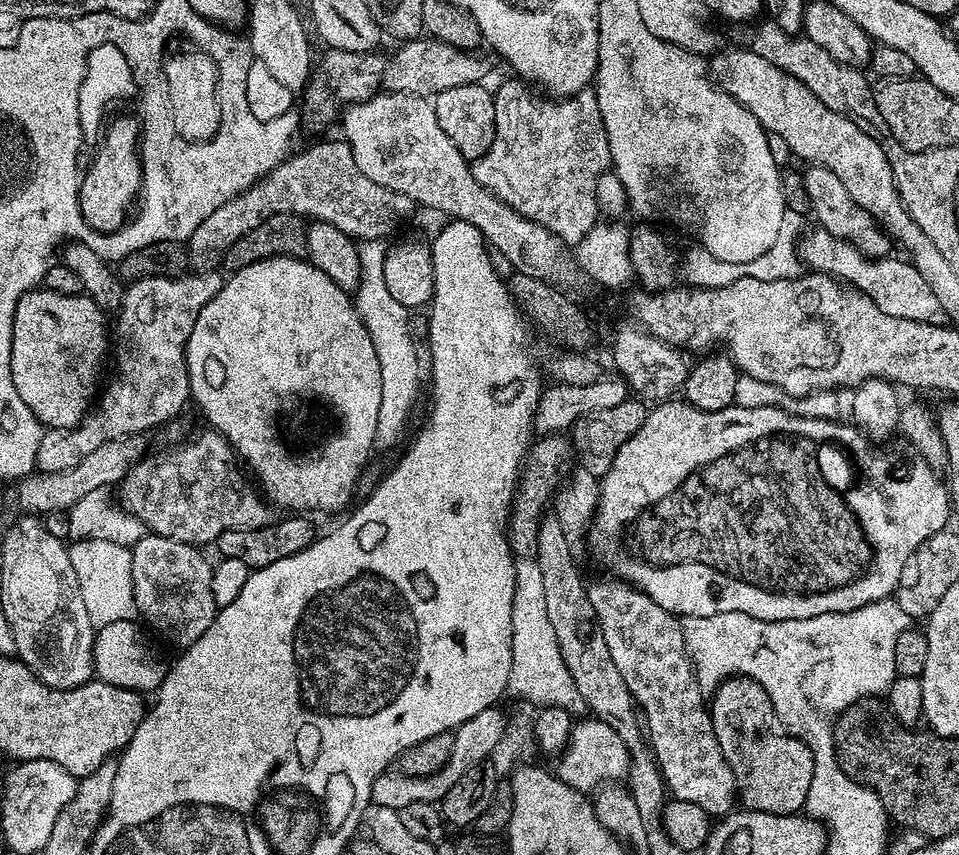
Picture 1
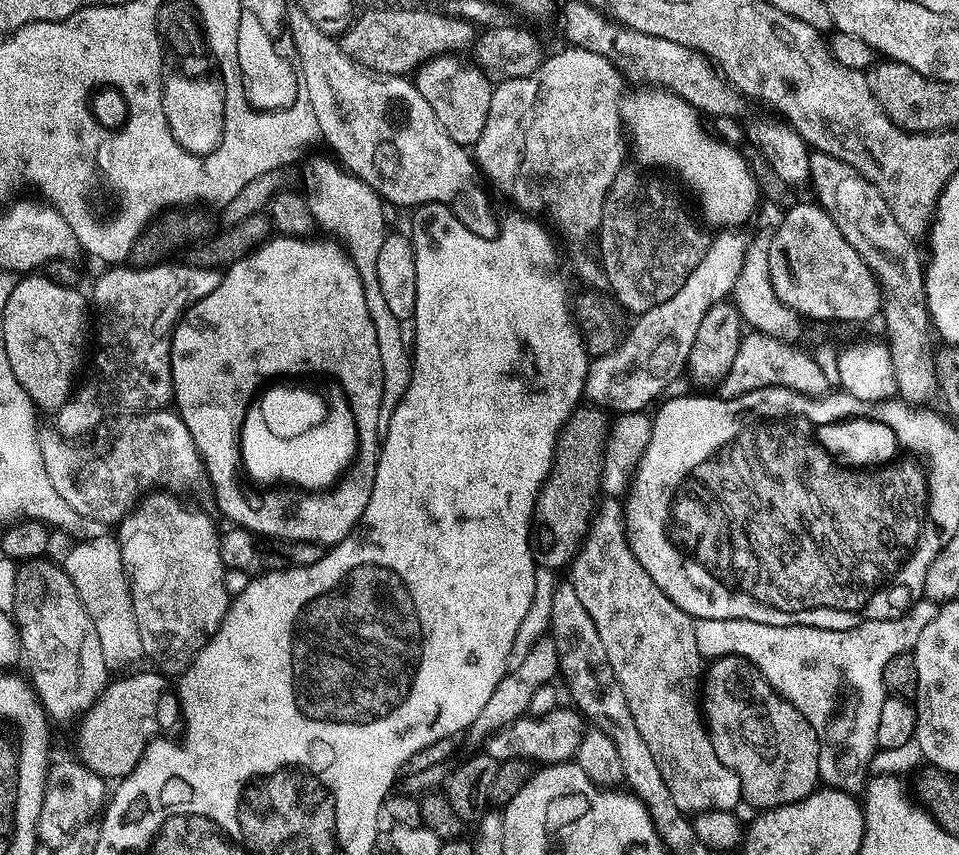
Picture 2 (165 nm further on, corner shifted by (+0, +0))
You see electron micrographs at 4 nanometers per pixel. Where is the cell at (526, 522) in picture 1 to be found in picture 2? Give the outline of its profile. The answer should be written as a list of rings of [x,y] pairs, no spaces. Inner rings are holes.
[[[578,406],[565,419],[560,437],[556,439],[556,456],[552,460],[552,473],[546,478],[532,511],[532,527],[530,529],[532,558],[541,568],[561,570],[561,568],[567,569],[571,565],[572,557],[584,545],[584,540],[588,537],[588,531],[592,527],[594,517],[598,512],[598,505],[602,500],[600,483],[602,482],[604,452],[608,446],[610,416],[603,407],[584,407]]]

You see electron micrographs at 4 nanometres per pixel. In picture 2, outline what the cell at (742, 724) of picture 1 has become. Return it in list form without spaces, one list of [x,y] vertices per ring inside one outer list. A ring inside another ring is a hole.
[[[718,656],[709,664],[712,665],[709,668],[707,665],[706,671],[702,676],[702,715],[706,721],[708,737],[714,746],[714,754],[718,754],[718,762],[722,762],[722,766],[726,766],[738,778],[743,803],[745,805],[748,803],[750,807],[756,808],[755,810],[767,810],[793,804],[816,791],[818,785],[821,783],[818,762],[822,759],[822,745],[818,734],[814,730],[814,726],[810,726],[810,722],[806,722],[804,715],[786,697],[776,692],[774,686],[770,686],[770,682],[766,682],[766,678],[761,674],[759,668],[755,668],[746,658],[742,658],[741,656]]]

